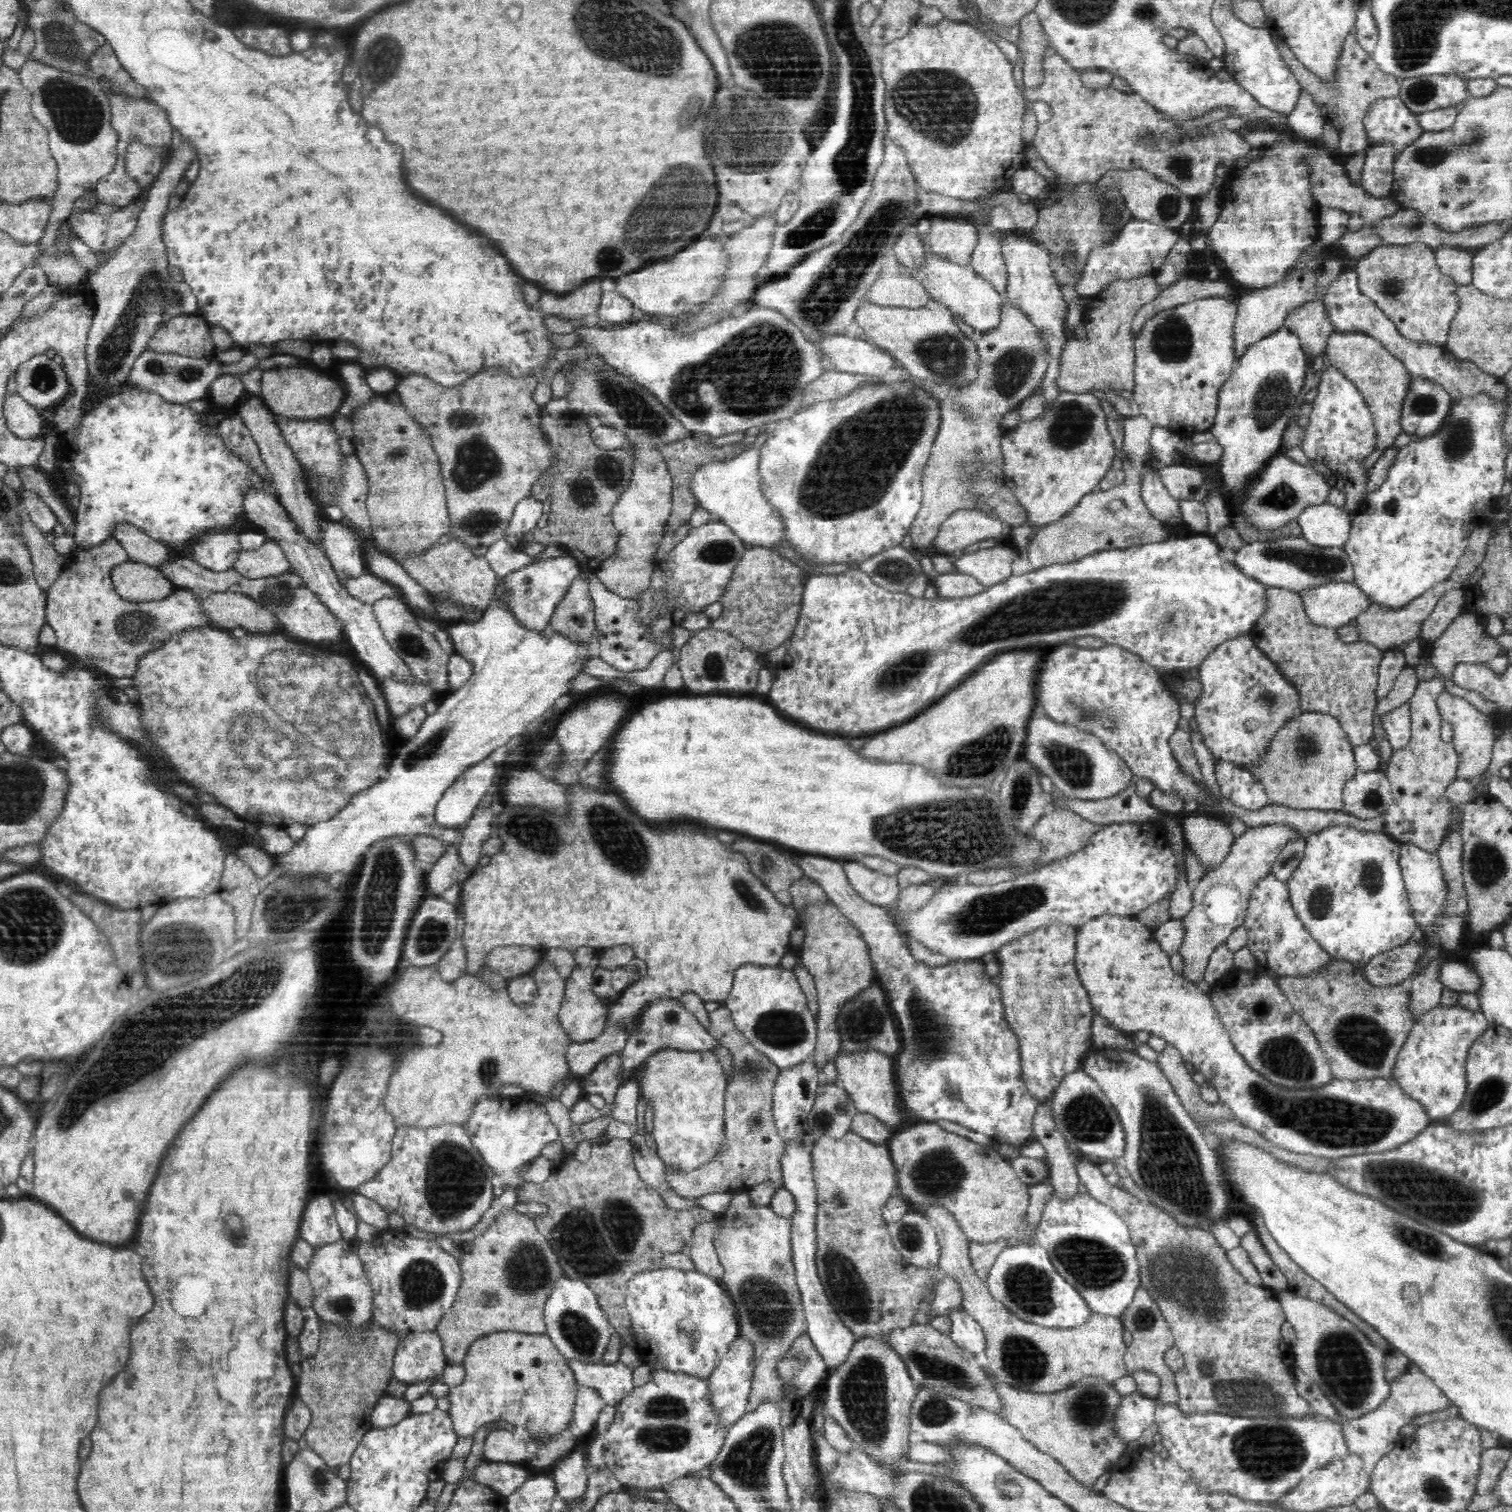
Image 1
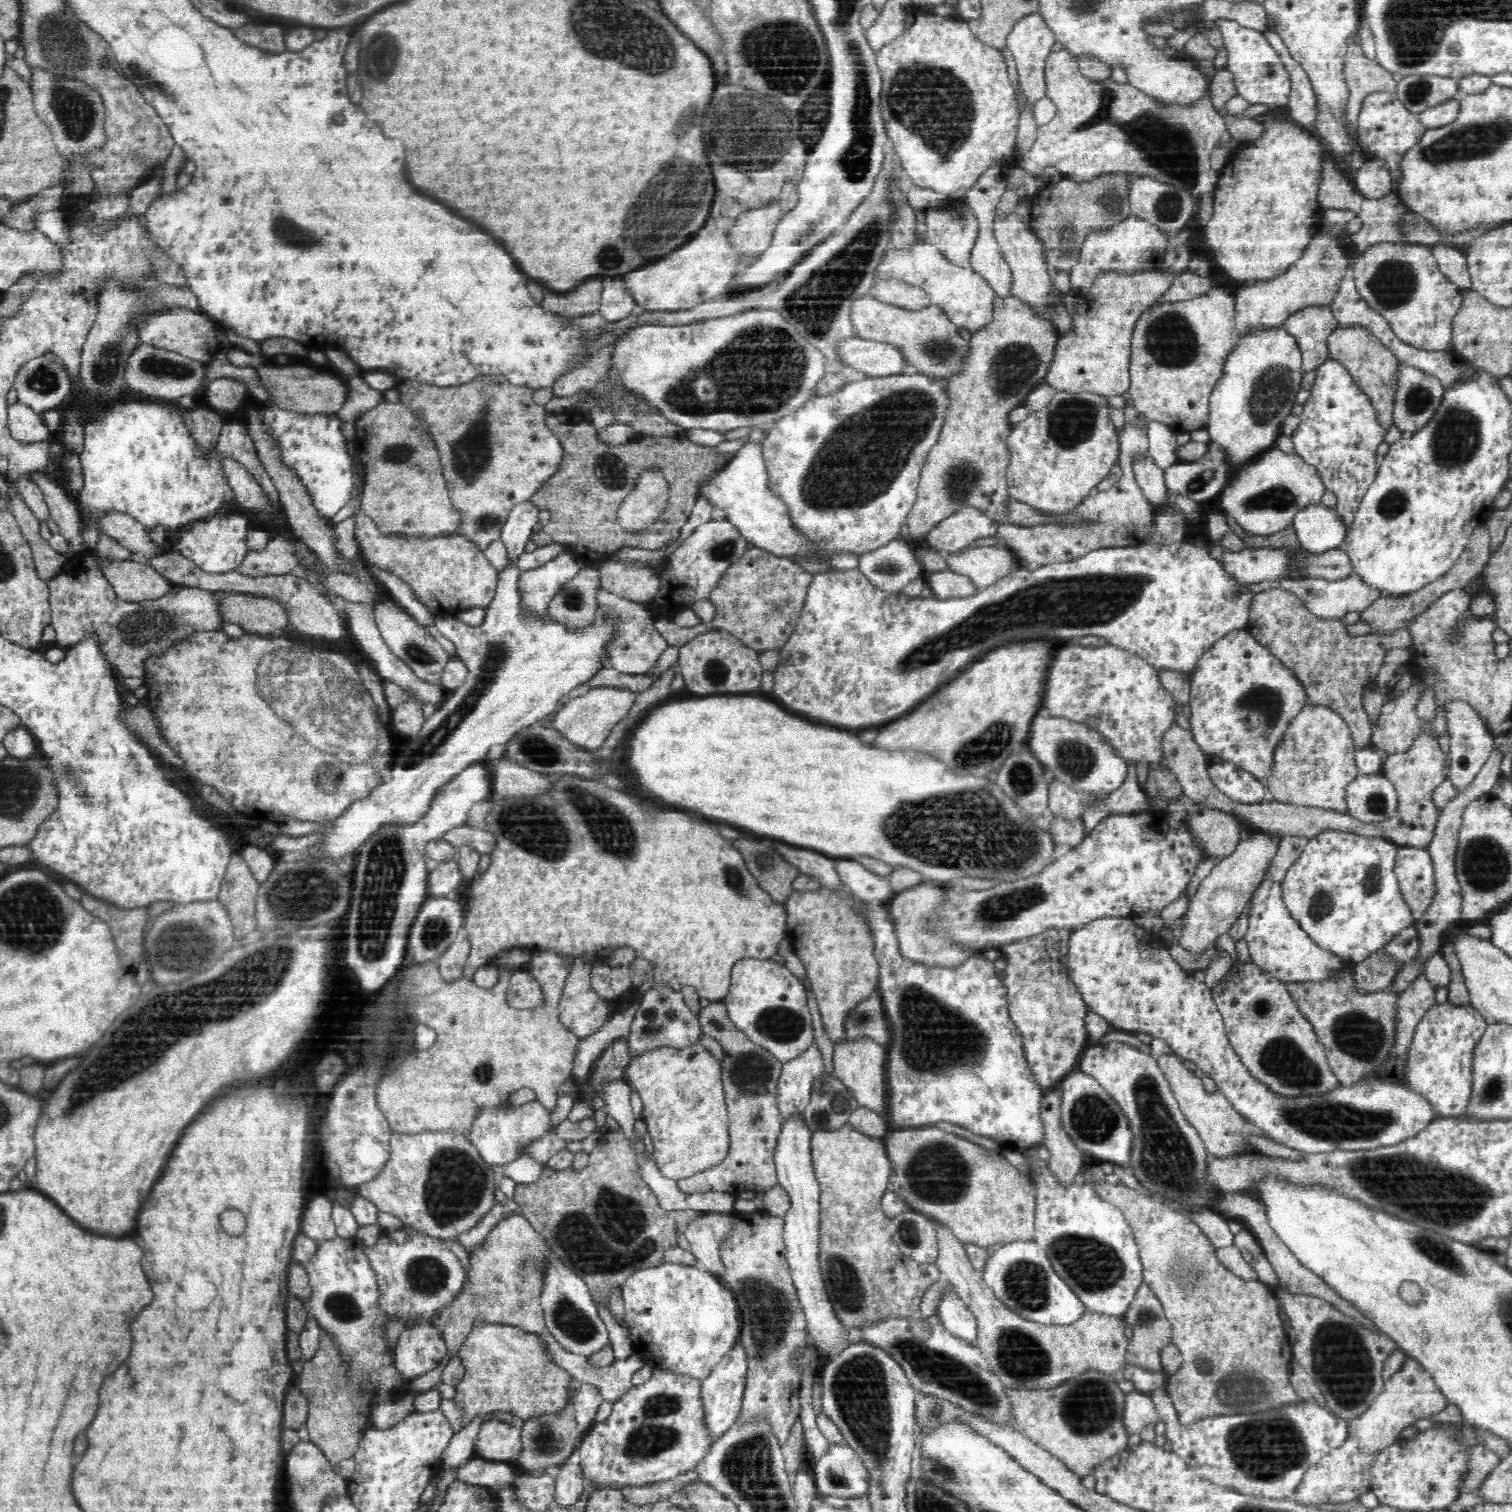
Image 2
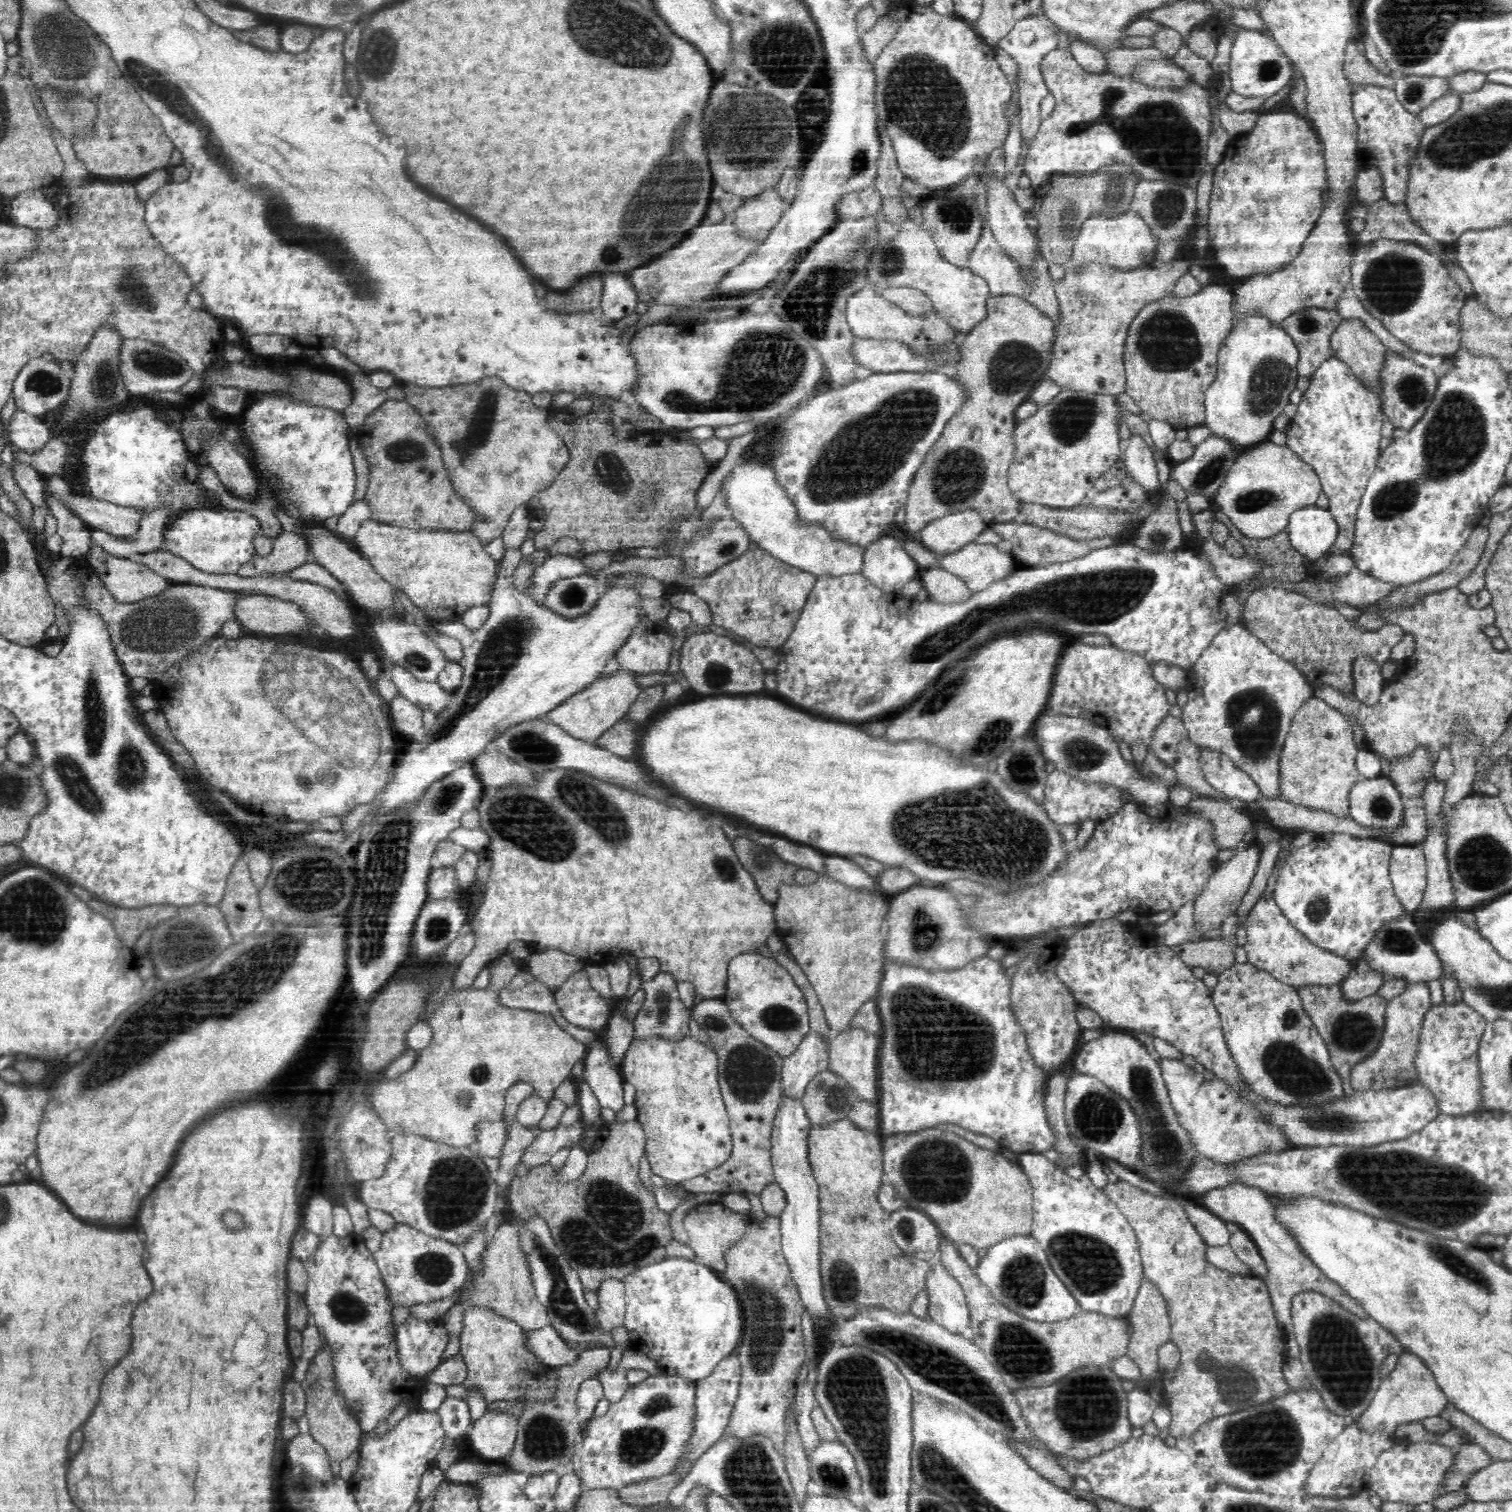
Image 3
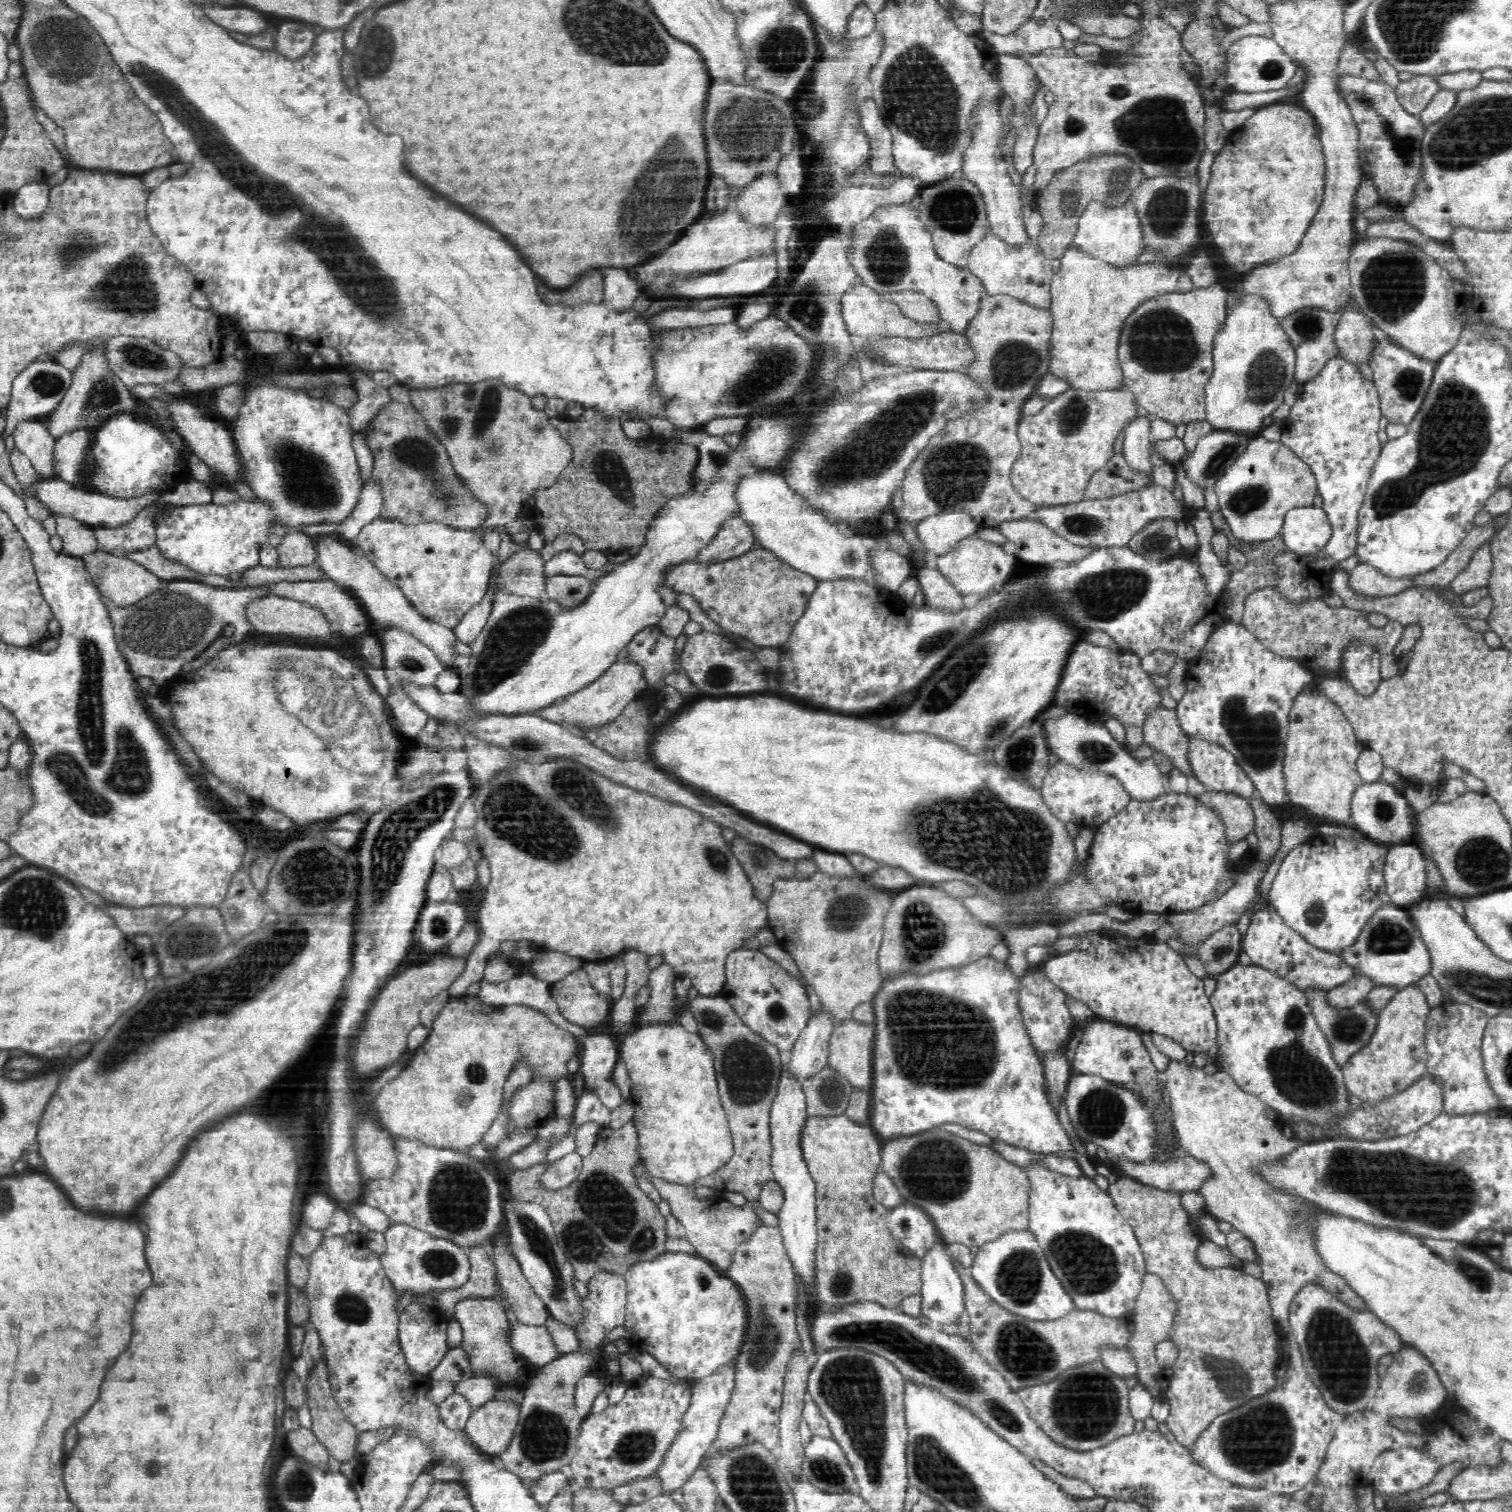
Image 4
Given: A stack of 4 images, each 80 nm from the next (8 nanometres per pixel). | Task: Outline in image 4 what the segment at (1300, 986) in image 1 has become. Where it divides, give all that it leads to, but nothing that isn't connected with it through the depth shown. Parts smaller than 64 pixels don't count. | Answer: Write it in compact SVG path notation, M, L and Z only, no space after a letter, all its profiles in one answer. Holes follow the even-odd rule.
M1306 989L1305 997L1321 1032L1330 1043L1333 1059L1342 1068L1350 1057L1366 1046L1370 1038L1374 1036L1376 1026L1378 1026L1378 1011L1374 1011L1374 1007L1369 1006L1367 1002L1360 1002L1351 1007L1332 1006L1329 1000L1329 990L1326 989Z

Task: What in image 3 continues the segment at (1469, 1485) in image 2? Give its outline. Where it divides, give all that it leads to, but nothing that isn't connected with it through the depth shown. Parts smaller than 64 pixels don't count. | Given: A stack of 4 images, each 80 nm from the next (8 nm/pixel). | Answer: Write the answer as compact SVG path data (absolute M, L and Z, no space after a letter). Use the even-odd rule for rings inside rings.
M1480 1444L1461 1445L1460 1454L1456 1456L1456 1462L1445 1476L1443 1491L1465 1491L1467 1484L1472 1480L1472 1476L1488 1468L1490 1463L1494 1461L1494 1458Z

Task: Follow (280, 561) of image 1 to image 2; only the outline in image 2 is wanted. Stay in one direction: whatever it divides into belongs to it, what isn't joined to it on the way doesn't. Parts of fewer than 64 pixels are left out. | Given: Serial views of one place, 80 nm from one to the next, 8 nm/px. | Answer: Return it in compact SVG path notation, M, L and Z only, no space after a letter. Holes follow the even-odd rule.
M274 534L265 550L250 551L244 556L237 571L249 577L292 573L299 565L292 545L294 538L293 535L286 539L282 535Z

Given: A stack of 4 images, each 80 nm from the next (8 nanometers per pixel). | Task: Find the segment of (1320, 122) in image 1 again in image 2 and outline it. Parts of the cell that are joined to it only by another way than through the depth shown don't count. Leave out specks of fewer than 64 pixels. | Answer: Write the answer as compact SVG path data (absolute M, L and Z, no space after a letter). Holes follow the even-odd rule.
M1266 31L1264 36L1266 36L1268 43L1280 56L1293 82L1292 92L1287 104L1288 112L1290 112L1289 118L1296 125L1300 125L1300 127L1304 127L1304 129L1312 133L1316 128L1315 120L1318 111L1316 110L1314 89L1310 84L1308 76L1302 69L1302 66L1291 57L1290 51L1288 51L1278 34Z

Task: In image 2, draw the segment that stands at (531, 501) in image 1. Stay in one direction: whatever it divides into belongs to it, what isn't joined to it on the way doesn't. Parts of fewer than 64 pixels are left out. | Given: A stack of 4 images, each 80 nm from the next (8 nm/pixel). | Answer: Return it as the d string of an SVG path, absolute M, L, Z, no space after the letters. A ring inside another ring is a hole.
M531 501L517 504L502 527L500 539L511 563L499 572L498 588L491 603L485 608L486 615L482 624L478 627L469 627L456 617L435 618L434 626L455 644L456 656L468 669L465 681L450 691L438 710L425 719L417 736L398 742L398 758L394 758L396 760L394 766L390 766L387 770L392 775L392 780L378 784L376 788L372 788L368 796L354 800L334 819L332 828L324 830L326 838L324 846L318 848L322 852L322 858L328 858L332 862L340 860L360 849L366 840L384 826L410 826L422 820L430 810L440 788L446 786L459 772L474 762L478 760L484 762L490 746L506 744L516 732L551 717L567 697L581 691L581 685L602 670L606 662L605 644L613 635L612 627L604 623L604 619L598 617L596 623L586 628L573 629L568 626L565 628L547 616L544 619L532 619L522 615L526 609L522 607L520 601L518 580L523 568L518 566L516 561L526 555L525 547L529 542L529 536L532 536L534 525L539 522L539 513L540 509Z

